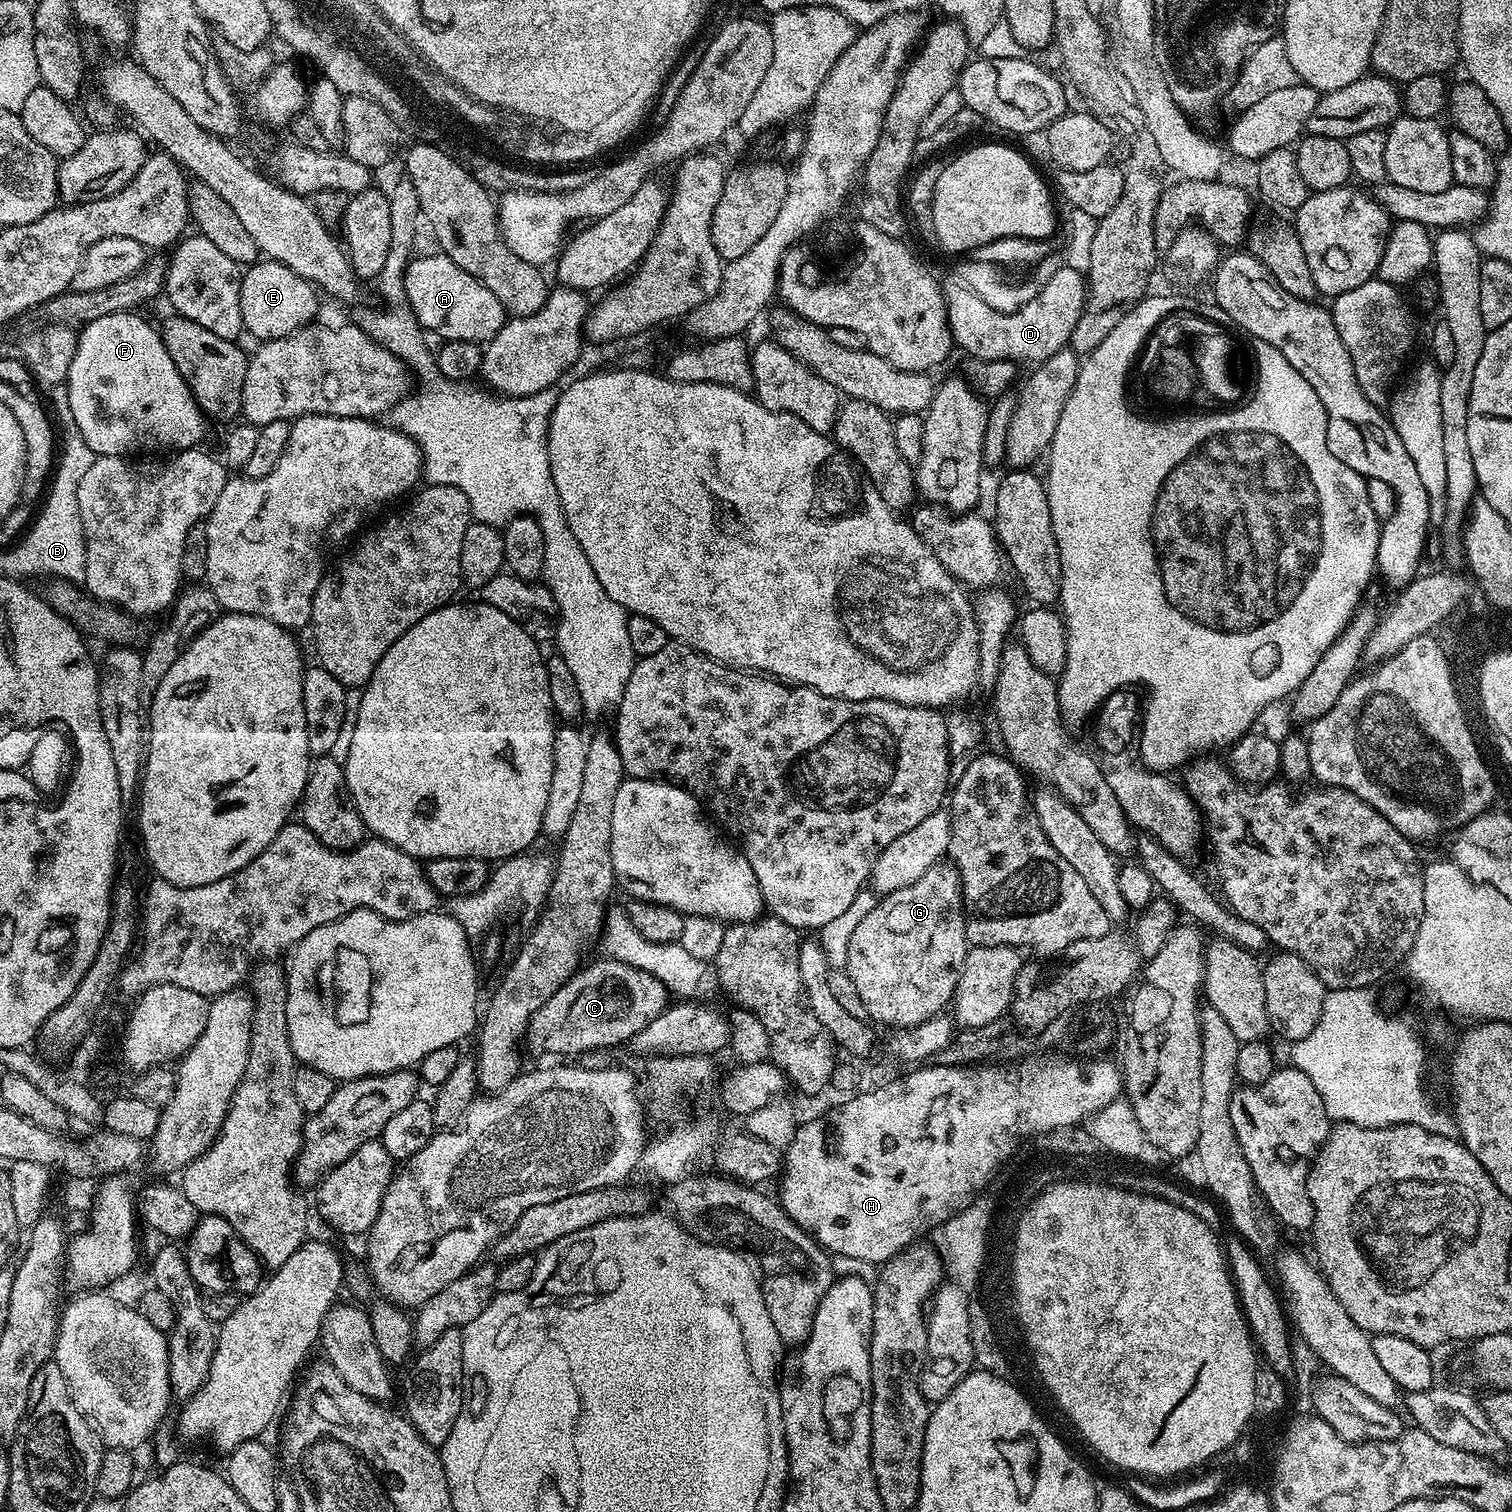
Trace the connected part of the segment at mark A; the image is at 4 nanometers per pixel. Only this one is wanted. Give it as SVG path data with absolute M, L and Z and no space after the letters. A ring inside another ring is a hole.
M417 255L404 267L404 300L425 333L437 332L441 341L457 340L485 345L506 323L502 302L474 274L466 274L450 257Z

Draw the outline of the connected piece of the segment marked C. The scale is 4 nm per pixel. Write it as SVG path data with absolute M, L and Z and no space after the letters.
M603 959L581 967L539 1008L528 1027L527 1047L552 1056L574 1056L595 1048L627 1045L669 1007L668 987L657 976L620 960Z

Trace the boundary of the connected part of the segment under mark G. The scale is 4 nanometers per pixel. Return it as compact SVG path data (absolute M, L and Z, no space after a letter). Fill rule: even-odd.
M939 862L930 866L918 882L885 895L874 910L854 926L843 971L854 984L869 1021L907 1030L932 1016L941 1015L947 1004L949 1007L969 947L959 871L951 863Z

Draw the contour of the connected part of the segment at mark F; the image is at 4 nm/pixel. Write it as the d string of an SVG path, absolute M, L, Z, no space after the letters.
M135 311L111 312L106 314L106 318L98 318L90 321L89 324L83 325L76 338L74 362L70 362L70 370L66 381L70 394L70 411L74 413L74 422L78 422L78 430L82 430L82 438L86 438L86 446L90 446L90 450L95 452L97 456L123 456L128 458L133 454L172 454L177 450L197 447L201 443L200 439L204 436L206 417L200 411L190 386L182 378L182 374L178 374L178 366L174 366L174 358L170 358L157 325L154 326L150 321L143 320L142 317L136 315L140 314Z

